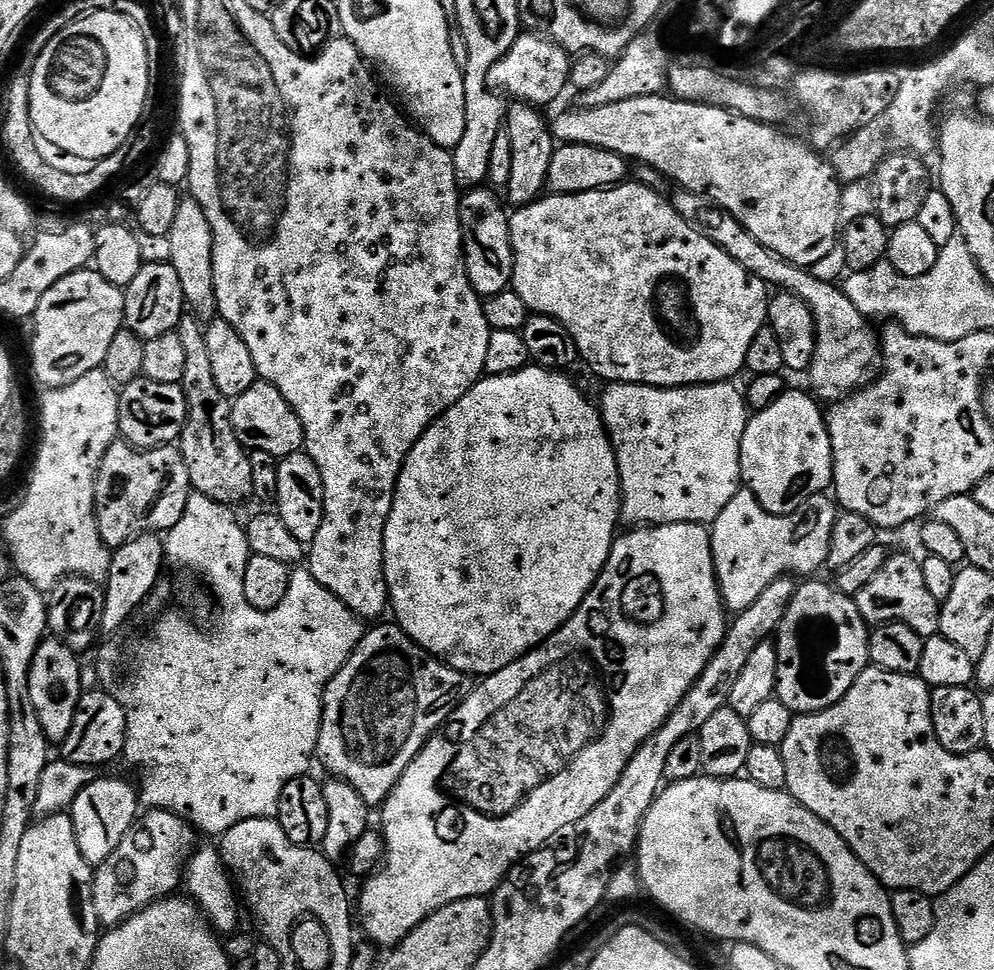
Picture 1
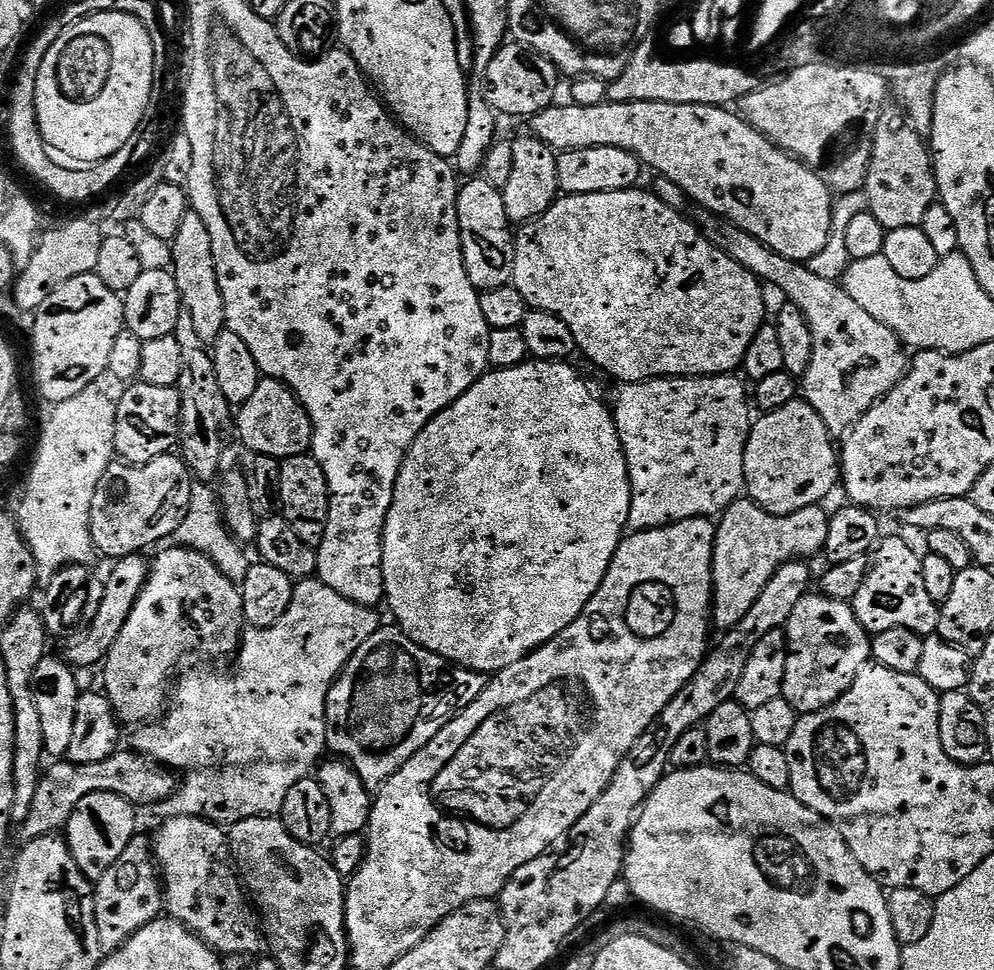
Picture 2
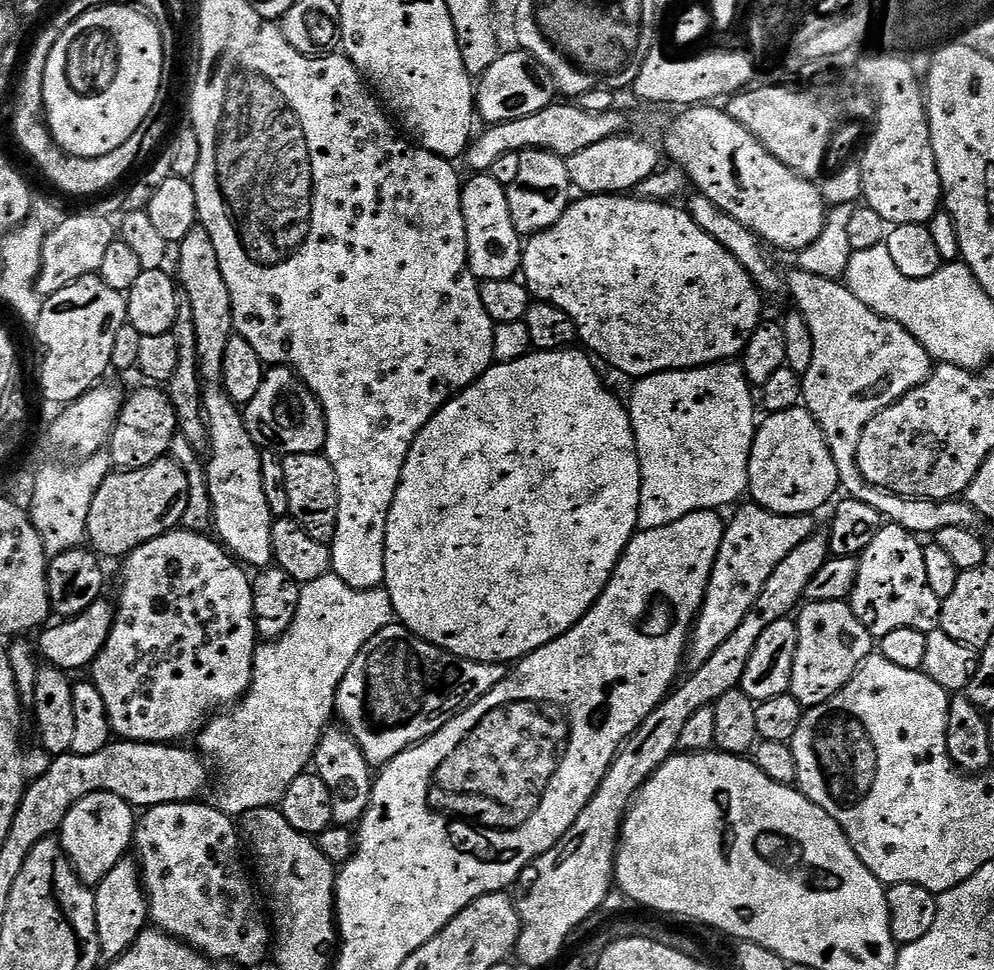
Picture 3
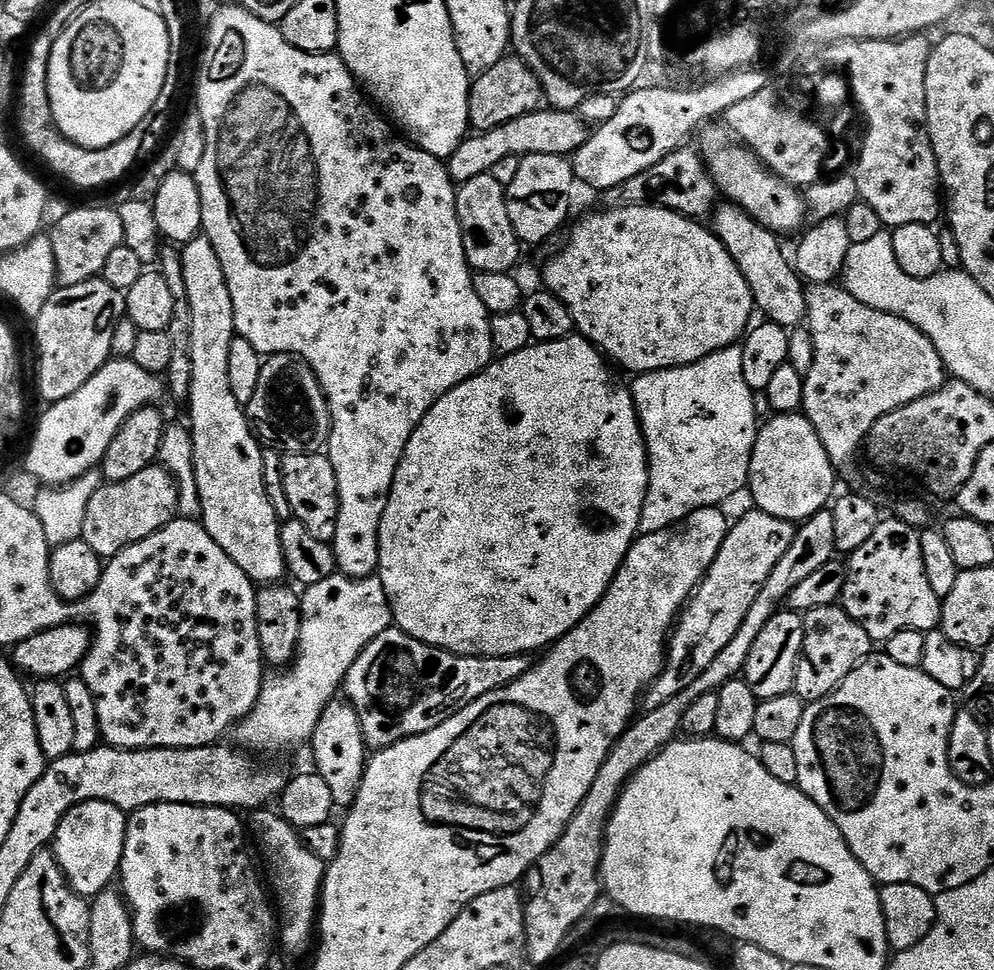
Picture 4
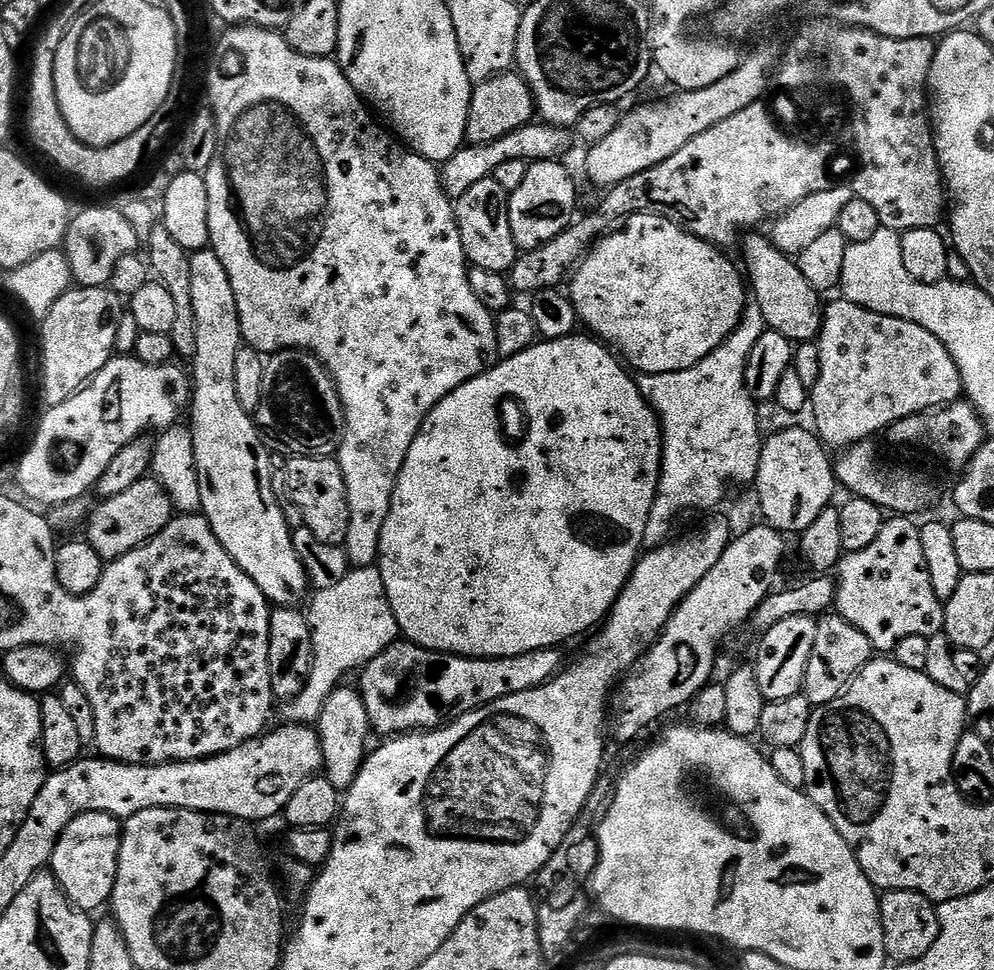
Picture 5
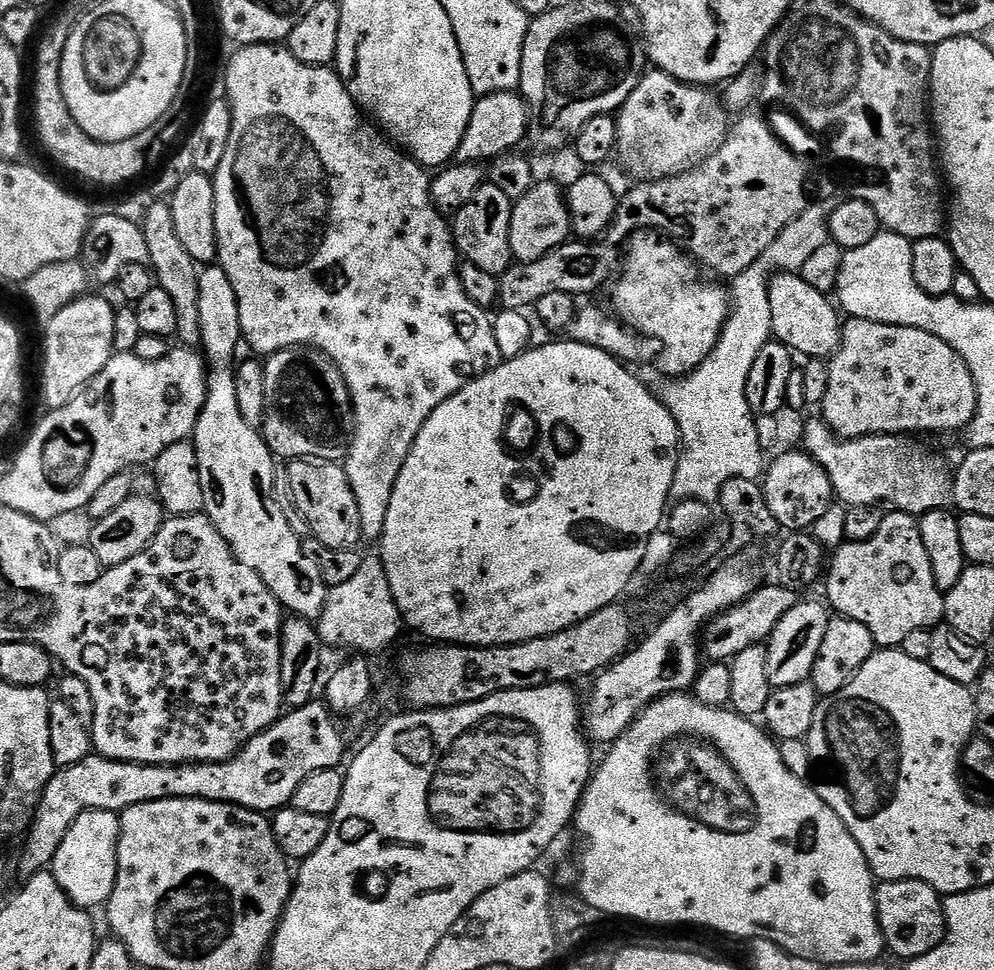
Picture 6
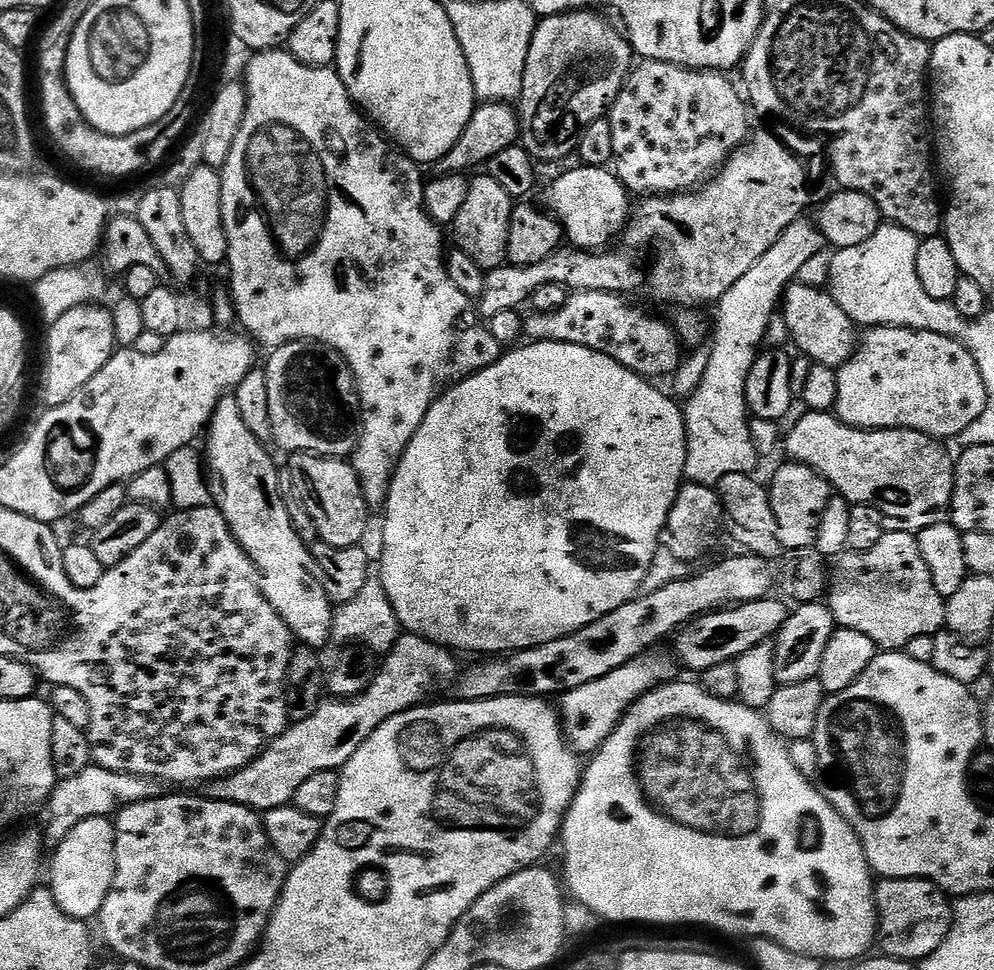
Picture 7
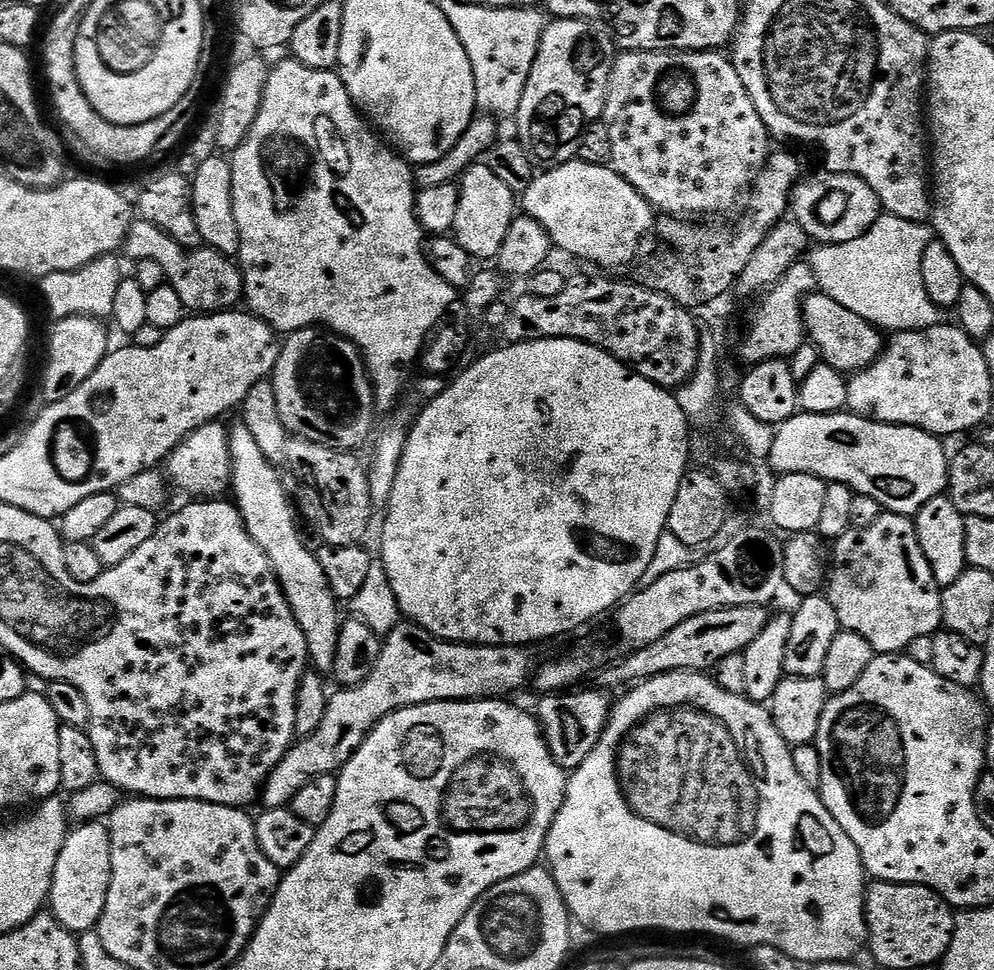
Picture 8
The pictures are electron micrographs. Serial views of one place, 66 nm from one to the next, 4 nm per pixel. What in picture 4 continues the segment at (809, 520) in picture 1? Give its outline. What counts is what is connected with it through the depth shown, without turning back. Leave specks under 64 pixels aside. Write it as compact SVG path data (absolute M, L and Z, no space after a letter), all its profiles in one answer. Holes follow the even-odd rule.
M759 510L751 511L729 527L722 550L718 550L718 558L714 558L704 580L680 613L666 645L664 670L642 697L645 709L670 702L670 698L682 694L686 686L691 686L701 674L706 674L706 666L710 666L710 662L730 646L738 634L738 626L742 626L746 614L750 614L750 606L754 606L754 598L758 598L766 578L774 574L774 566L782 562L782 554L790 550L797 525Z

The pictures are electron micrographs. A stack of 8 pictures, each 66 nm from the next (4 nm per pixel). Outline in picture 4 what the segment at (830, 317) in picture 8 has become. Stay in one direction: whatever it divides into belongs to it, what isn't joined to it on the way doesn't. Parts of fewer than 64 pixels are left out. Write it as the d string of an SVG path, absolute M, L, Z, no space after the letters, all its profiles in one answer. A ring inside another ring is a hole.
M728 204L724 207L726 208L721 207L711 217L710 228L726 246L727 252L746 278L755 307L759 313L761 310L766 315L763 317L785 330L799 327L807 319L806 288L789 257L787 260L778 242L779 237L735 205Z

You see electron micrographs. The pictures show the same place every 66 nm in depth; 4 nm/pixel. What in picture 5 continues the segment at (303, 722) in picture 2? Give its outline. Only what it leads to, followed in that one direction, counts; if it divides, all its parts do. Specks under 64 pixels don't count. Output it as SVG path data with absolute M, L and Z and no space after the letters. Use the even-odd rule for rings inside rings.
M376 566L356 568L349 571L342 582L319 589L311 597L306 615L308 625L312 628L312 675L305 680L291 704L292 712L296 715L293 717L297 721L316 722L319 721L326 698L330 698L332 691L343 681L340 679L351 668L359 669L381 650L397 643L398 629L392 607L386 598L382 574Z

